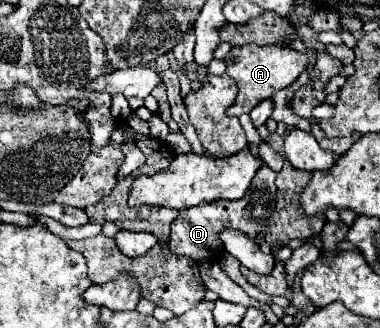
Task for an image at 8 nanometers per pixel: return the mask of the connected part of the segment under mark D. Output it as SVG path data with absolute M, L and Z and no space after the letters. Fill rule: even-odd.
M261 163L249 189L245 191L245 197L235 199L235 201L221 199L215 203L181 209L177 219L171 225L171 251L177 255L191 257L193 261L203 261L203 259L217 261L225 251L221 245L221 239L219 239L219 233L221 233L221 229L225 229L225 225L229 225L233 229L241 229L243 233L249 233L249 237L253 237L259 243L259 235L265 233L269 217L275 209L275 191L277 191L275 175L277 173L267 163Z

